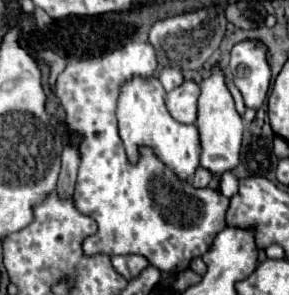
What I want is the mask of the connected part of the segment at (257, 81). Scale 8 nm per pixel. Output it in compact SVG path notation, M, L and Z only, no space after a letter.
M245 39L235 43L231 49L227 75L231 75L233 83L241 91L245 105L259 109L267 97L271 81L267 45L259 39Z

